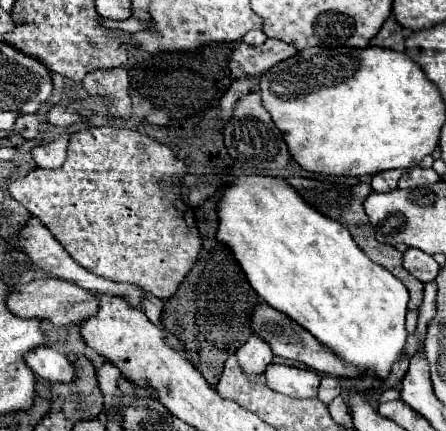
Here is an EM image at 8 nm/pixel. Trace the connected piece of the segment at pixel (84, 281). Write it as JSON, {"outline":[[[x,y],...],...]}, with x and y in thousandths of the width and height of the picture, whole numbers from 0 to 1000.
{"outline":[[[67,508],[63,522],[49,531],[45,541],[45,559],[40,568],[63,582],[63,615],[58,624],[67,624],[72,615],[117,633],[117,638],[135,638],[135,647],[161,647],[161,657],[179,657],[179,666],[206,675],[206,680],[242,680],[242,684],[260,684],[260,689],[274,689],[283,694],[296,712],[314,712],[318,708],[318,680],[305,661],[278,661],[278,657],[256,657],[247,647],[233,647],[233,643],[215,643],[206,638],[202,629],[188,629],[188,619],[179,619],[152,587],[143,587],[143,573],[121,555],[121,545],[85,513],[85,508]]]}

